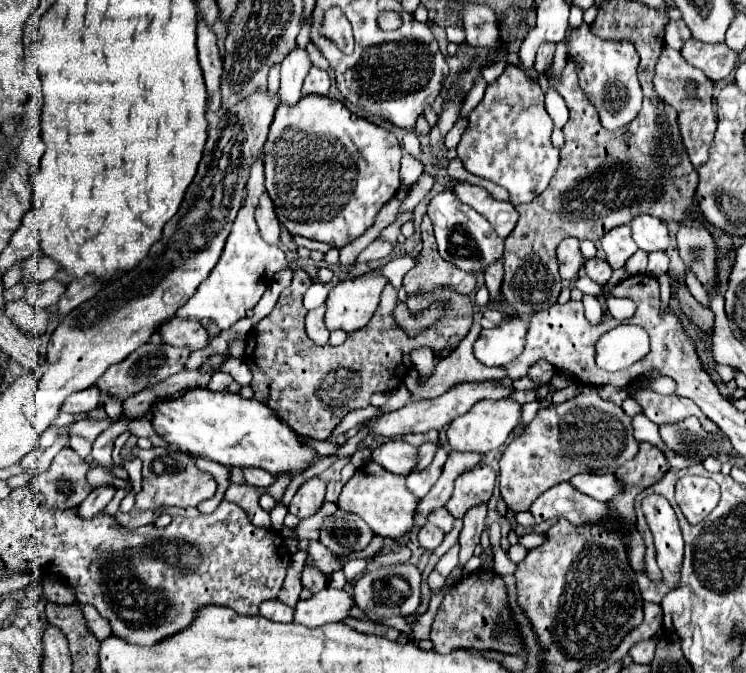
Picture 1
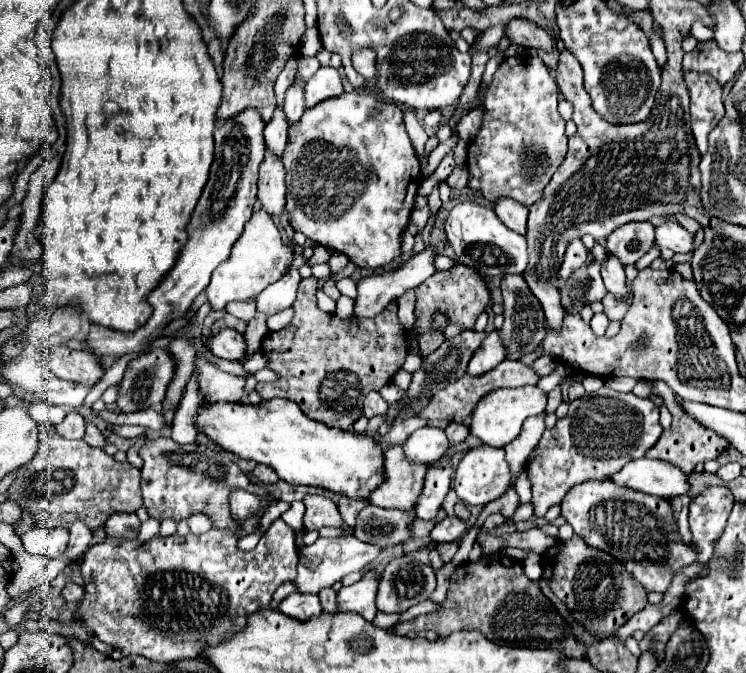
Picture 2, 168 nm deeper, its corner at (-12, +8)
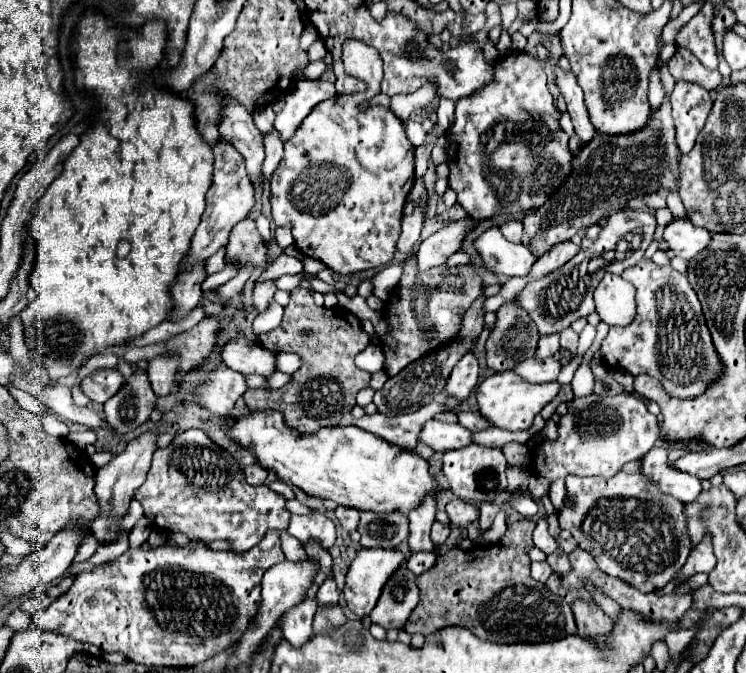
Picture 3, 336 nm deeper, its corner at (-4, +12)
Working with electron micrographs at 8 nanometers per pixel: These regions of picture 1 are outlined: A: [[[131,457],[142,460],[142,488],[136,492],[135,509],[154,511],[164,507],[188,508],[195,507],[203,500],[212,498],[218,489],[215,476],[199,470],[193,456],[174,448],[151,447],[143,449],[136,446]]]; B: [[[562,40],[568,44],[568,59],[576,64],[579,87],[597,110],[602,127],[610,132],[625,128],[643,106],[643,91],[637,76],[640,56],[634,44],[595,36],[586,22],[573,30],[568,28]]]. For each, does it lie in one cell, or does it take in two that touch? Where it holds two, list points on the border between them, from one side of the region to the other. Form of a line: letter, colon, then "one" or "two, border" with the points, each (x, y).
A: one
B: one

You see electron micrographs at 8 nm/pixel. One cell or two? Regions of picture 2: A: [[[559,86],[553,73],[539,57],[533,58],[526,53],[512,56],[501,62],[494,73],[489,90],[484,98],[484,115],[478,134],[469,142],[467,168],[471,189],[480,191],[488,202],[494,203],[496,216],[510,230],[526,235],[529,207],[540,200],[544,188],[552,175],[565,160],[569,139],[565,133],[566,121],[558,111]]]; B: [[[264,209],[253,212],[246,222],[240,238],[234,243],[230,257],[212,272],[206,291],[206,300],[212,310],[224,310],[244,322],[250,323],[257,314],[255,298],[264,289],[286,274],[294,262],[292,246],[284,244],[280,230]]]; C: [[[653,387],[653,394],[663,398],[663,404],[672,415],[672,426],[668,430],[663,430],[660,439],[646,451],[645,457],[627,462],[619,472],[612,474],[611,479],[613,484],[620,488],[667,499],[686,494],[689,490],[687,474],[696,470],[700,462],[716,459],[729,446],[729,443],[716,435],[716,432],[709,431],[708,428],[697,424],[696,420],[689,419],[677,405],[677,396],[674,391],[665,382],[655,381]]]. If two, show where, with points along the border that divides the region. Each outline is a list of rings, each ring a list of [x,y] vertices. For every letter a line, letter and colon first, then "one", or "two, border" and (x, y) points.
A: two, border (493, 202), (500, 196), (507, 196), (528, 207)
B: two, border (254, 299), (231, 301), (225, 308)
C: two, border (645, 457), (668, 461), (686, 474)

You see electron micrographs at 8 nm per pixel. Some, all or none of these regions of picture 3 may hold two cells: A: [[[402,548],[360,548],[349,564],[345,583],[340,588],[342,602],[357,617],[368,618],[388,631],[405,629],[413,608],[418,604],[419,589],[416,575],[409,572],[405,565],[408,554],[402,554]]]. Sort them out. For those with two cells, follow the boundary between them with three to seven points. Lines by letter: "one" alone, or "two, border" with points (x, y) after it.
A: two, border (404, 565), (383, 585), (368, 617)

